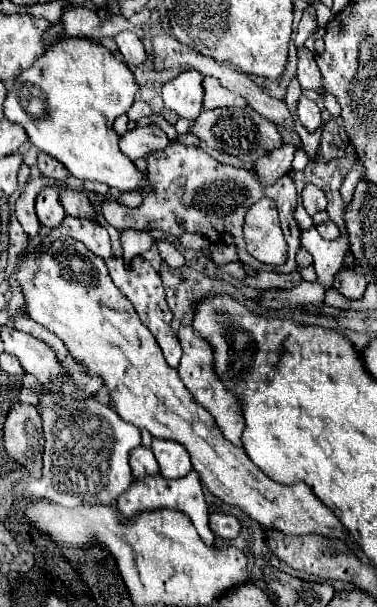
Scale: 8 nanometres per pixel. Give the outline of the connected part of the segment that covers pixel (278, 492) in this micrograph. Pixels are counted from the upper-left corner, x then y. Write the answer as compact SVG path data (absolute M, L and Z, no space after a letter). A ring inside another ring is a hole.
M55 241L55 245L51 245L47 253L35 253L35 251L25 253L17 267L17 281L23 289L25 307L31 319L53 331L67 345L67 349L77 361L85 363L91 373L101 375L105 379L113 409L125 421L139 425L139 429L147 429L153 437L171 439L187 447L193 469L199 473L201 483L215 497L219 497L229 505L239 507L265 529L275 529L285 535L313 533L313 535L335 537L335 539L343 539L345 543L351 543L349 533L341 525L341 521L333 515L331 509L327 509L313 495L313 491L305 483L299 481L293 487L285 487L271 481L259 467L253 465L253 461L247 457L247 453L241 447L235 447L231 441L223 437L211 413L207 413L207 409L203 409L191 397L191 393L187 393L187 387L179 381L177 371L167 365L167 361L159 353L159 345L155 343L155 337L139 321L139 315L135 313L131 301L113 285L103 261L97 255L93 255L85 245L79 245L79 241Z

